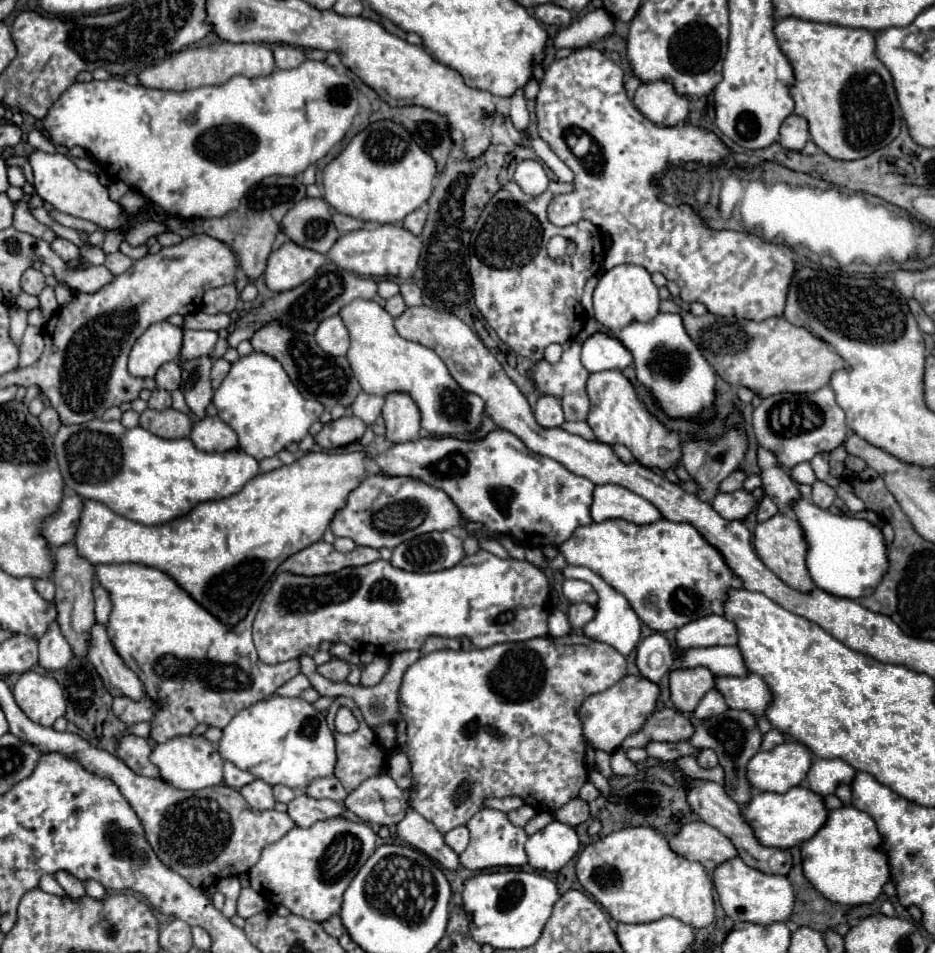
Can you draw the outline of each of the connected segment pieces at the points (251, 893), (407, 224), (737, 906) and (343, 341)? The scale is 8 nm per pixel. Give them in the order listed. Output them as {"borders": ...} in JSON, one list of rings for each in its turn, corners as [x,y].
{"borders":[[[[244,887],[240,891],[240,897],[238,897],[238,915],[240,917],[248,919],[248,917],[252,917],[256,913],[262,913],[266,909],[268,909],[266,899],[260,893],[256,893],[252,887]]],[[[416,209],[402,221],[402,227],[414,235],[420,235],[424,223],[426,223],[426,209]]],[[[732,857],[712,873],[714,887],[720,897],[720,905],[724,913],[734,921],[748,921],[756,925],[768,925],[776,921],[786,921],[794,907],[794,891],[786,877],[782,875],[768,875],[748,867],[740,857]]],[[[338,315],[324,319],[320,327],[316,329],[314,339],[324,351],[328,351],[328,355],[346,355],[348,345],[350,345],[348,329]]]]}

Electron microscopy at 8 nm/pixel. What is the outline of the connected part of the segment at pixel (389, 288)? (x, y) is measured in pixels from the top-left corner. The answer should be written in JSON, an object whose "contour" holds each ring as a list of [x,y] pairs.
{"contour":[[[380,281],[378,283],[378,295],[382,297],[382,299],[390,299],[392,295],[396,295],[398,293],[398,283],[394,283],[394,281]]]}

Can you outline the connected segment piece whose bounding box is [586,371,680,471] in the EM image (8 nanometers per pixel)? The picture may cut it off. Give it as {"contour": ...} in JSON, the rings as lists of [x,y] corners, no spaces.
{"contour":[[[600,371],[592,373],[588,379],[590,395],[590,413],[588,425],[596,433],[600,443],[622,443],[626,445],[640,465],[670,469],[680,457],[680,439],[676,433],[670,433],[656,417],[652,417],[644,403],[638,399],[632,383],[622,375],[622,371]]]}

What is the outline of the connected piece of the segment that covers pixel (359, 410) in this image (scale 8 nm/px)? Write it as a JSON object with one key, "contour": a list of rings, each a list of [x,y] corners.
{"contour":[[[360,393],[356,397],[356,401],[352,403],[352,411],[356,417],[360,417],[366,425],[372,425],[376,421],[376,417],[380,415],[384,407],[384,397],[380,395],[370,395],[370,393]]]}

